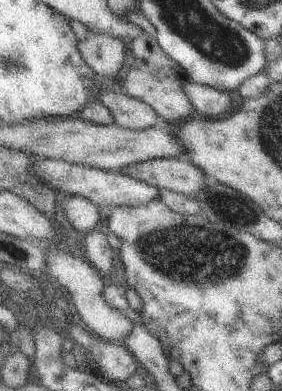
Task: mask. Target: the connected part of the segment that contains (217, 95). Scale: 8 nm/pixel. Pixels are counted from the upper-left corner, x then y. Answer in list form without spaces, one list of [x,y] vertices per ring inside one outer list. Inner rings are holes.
[[[192,79],[186,88],[194,104],[196,116],[220,119],[235,110],[229,93],[222,93],[216,88],[196,83]]]

